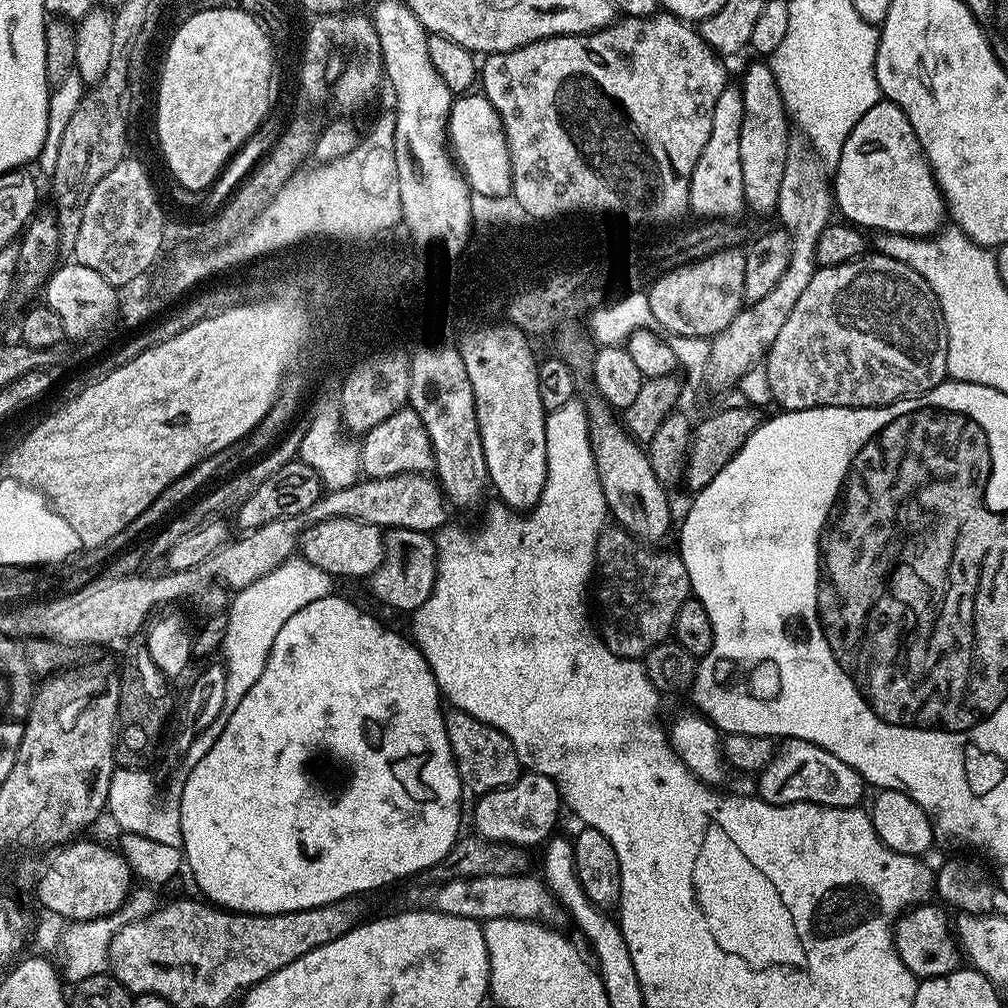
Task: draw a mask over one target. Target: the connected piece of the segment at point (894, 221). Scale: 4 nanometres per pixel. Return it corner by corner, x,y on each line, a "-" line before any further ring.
880,106
875,109
870,119
867,119
850,137
844,148
844,155
840,157
840,163
835,165
836,172
836,204
840,207
840,212
845,221
851,222
853,225
859,226
861,229
873,228
876,234
891,234
894,236
911,236
913,238
928,238
931,232
936,232
943,222
944,216
946,220
946,201
944,193
940,190
940,185
936,182
936,177
932,175
931,167
924,155
924,147
920,144
920,139
916,137
914,130
908,124
908,120
904,117
901,108
895,106

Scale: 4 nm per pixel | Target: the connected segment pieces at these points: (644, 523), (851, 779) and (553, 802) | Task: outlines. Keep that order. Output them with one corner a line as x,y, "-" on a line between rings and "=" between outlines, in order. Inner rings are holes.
600,420
591,425
593,455
600,475
602,490
611,519
616,519
628,532
640,540
656,546
672,528
672,508
668,505
669,494
658,482
650,466
647,451
619,423
-
620,427
620,428
619,428
-
640,447
640,448
639,448
=
788,738
777,747
772,760
758,773
759,799
768,804
821,804
827,808
855,808
864,796
866,781
842,758
830,754
817,744
=
533,771
521,775
509,788
487,792
477,800
480,801
476,804
476,828
484,835
483,839
496,846
515,846
520,850
531,844
543,845
553,835
552,827
562,809
560,789
555,782

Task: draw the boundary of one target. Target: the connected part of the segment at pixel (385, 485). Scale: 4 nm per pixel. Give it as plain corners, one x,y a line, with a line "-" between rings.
419,475
417,477
418,486
416,490
400,490
399,481
378,479
374,480
371,478
359,481
353,486
333,490
334,492
323,495
318,501
317,506
314,509
315,516
317,515
320,520
325,519
353,519
359,520
361,523
372,524
379,528
402,528
410,529
414,532
427,532
433,533
439,531
446,523
446,500
441,490
441,487
428,480
430,479
427,475

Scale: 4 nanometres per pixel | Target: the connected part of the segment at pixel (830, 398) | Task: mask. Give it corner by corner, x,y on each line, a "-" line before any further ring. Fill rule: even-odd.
901,267
900,272
892,272
893,270
860,270
860,273
857,276
848,274
845,278
834,280
828,278
822,280
820,278
816,279
814,285
810,288
804,288
800,293
800,297
797,298
796,304
792,308
792,312
786,318
786,322
782,326
782,330
778,330
778,338
774,338
772,347
768,350
768,355
766,357
766,371
769,380
769,390
772,392
772,400
779,406
781,409
797,412
798,410
806,410
807,408
887,408
889,406
899,405
901,402
899,400
904,400
907,396
917,396
916,398
923,398
928,395
928,393
933,392
940,384
944,383
945,380
949,379
948,374
948,327
944,321
944,315
942,314
942,306
938,302
938,298
934,294
934,290
930,290
930,286
926,282
926,278
922,278
922,274
918,274
914,271
913,268

